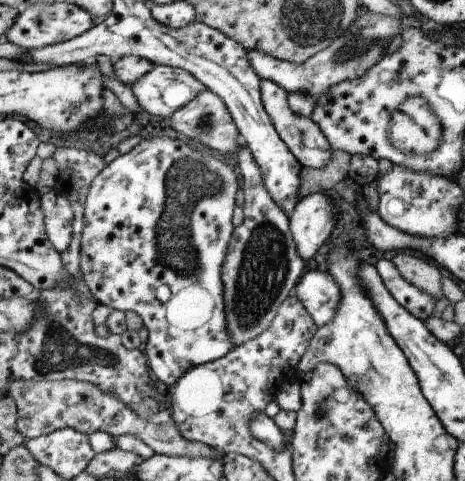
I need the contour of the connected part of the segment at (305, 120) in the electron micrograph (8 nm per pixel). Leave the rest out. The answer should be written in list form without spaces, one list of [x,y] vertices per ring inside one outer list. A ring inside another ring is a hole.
[[[262,79],[262,100],[267,114],[271,118],[275,129],[284,144],[287,144],[287,148],[291,150],[291,153],[295,156],[295,160],[301,167],[309,168],[323,168],[326,167],[333,148],[323,137],[321,130],[313,121],[310,120],[307,114],[293,112],[289,108],[289,92],[283,88],[282,85],[276,84],[273,80]]]

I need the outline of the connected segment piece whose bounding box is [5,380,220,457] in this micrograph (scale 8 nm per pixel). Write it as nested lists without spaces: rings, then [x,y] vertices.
[[[13,380],[5,396],[16,400],[20,415],[18,430],[25,441],[49,435],[61,428],[75,428],[84,434],[105,432],[111,437],[129,434],[139,438],[156,454],[167,456],[220,456],[220,453],[201,442],[187,440],[179,430],[172,412],[163,410],[153,418],[146,418],[131,408],[115,392],[105,392],[97,384],[79,380],[39,381]]]

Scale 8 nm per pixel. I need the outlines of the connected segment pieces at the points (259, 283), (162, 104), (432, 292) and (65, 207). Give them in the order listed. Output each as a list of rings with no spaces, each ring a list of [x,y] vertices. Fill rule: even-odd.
[[[246,145],[241,146],[234,160],[244,181],[245,222],[235,227],[222,278],[226,282],[226,318],[230,322],[227,330],[235,340],[235,347],[239,347],[269,330],[282,305],[293,295],[304,265],[295,249],[290,216],[271,196],[266,178],[251,150]]]
[[[155,65],[131,90],[143,110],[168,119],[209,89],[187,70]]]
[[[407,250],[398,254],[395,252],[391,262],[403,280],[413,284],[421,292],[427,292],[431,298],[435,298],[435,301],[442,297],[439,266],[430,259]]]
[[[56,189],[43,196],[43,212],[46,213],[46,232],[51,244],[59,253],[65,252],[73,242],[73,220],[71,202]]]

